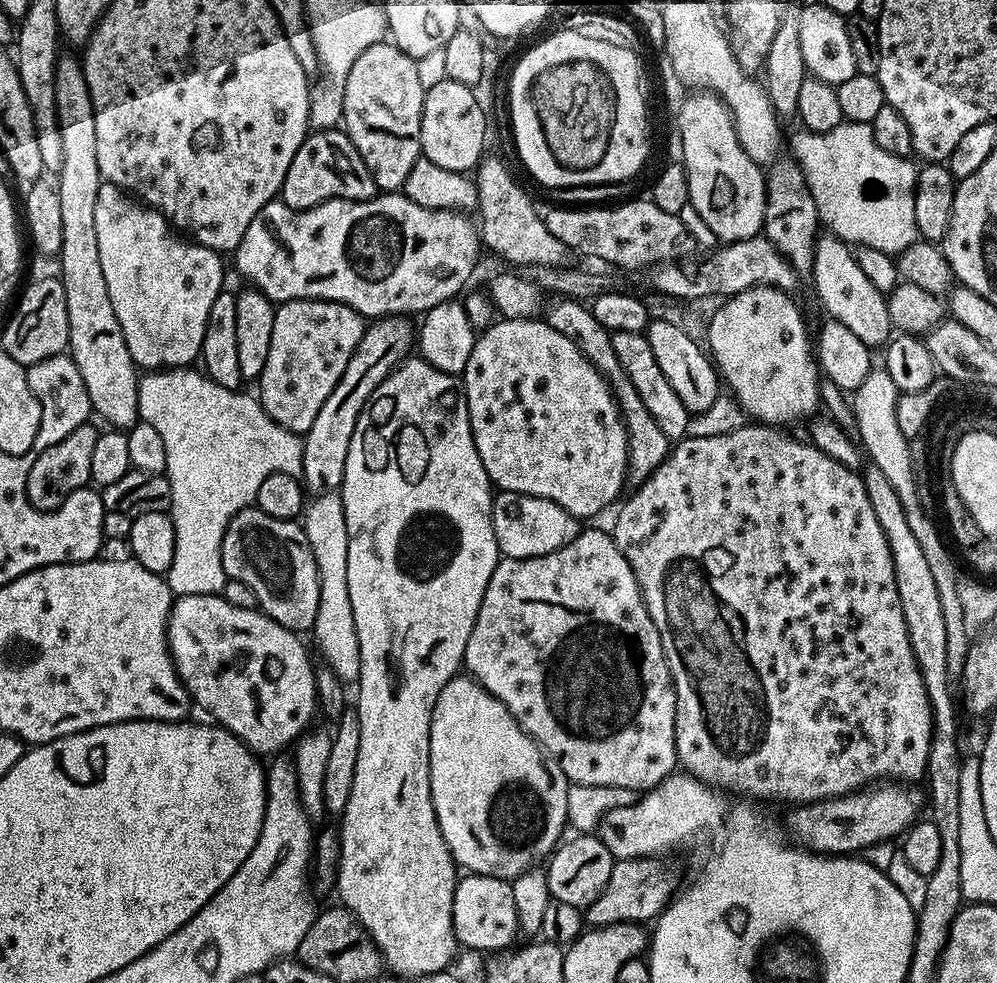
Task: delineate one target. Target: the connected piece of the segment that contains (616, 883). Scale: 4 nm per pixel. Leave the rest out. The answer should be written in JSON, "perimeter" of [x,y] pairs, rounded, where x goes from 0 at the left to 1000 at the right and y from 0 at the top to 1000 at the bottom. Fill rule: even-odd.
{"perimeter":[[[652,871],[618,875],[604,909],[600,909],[600,914],[596,914],[596,918],[592,918],[588,926],[589,939],[593,943],[603,944],[617,940],[637,940],[647,938],[646,936],[657,937],[669,924],[671,916],[676,910],[675,904],[679,902],[677,893],[670,891],[670,883],[666,877],[665,874]]]}

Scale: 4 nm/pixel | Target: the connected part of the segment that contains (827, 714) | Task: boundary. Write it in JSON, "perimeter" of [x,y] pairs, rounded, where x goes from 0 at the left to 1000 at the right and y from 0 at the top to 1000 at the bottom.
{"perimeter":[[[750,429],[745,435],[736,437],[732,442],[720,442],[712,446],[690,444],[671,459],[669,466],[639,495],[642,497],[630,510],[627,508],[621,514],[622,522],[619,523],[618,530],[612,534],[612,540],[620,560],[624,560],[624,564],[636,580],[636,588],[640,592],[643,604],[646,605],[646,614],[650,619],[652,629],[656,637],[660,637],[668,673],[674,683],[674,693],[678,699],[678,771],[681,780],[689,788],[727,808],[753,812],[758,816],[795,814],[793,817],[798,820],[815,818],[818,814],[835,814],[839,810],[851,810],[854,806],[862,806],[863,803],[880,796],[926,795],[931,784],[931,768],[935,754],[935,719],[931,713],[927,691],[921,682],[921,673],[917,669],[917,661],[913,657],[909,629],[905,629],[905,612],[901,609],[901,595],[897,593],[897,572],[893,564],[893,555],[889,555],[889,543],[885,543],[885,535],[881,535],[881,527],[877,523],[877,515],[873,515],[873,507],[869,503],[869,494],[864,481],[845,474],[845,470],[837,470],[837,466],[832,466],[824,458],[817,456],[813,450],[807,450],[805,447],[804,449],[797,448],[796,445],[789,444],[786,439],[789,438],[778,433]]]}

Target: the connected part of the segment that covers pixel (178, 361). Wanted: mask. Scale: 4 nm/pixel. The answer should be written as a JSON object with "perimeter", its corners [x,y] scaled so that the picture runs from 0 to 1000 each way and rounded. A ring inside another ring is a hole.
{"perimeter":[[[107,185],[101,186],[98,193],[94,227],[98,237],[98,262],[102,262],[106,295],[110,295],[110,307],[114,311],[118,332],[122,332],[122,340],[134,369],[144,376],[168,376],[196,371],[203,356],[211,311],[215,311],[215,303],[219,303],[226,292],[222,257],[192,243],[182,242],[161,216],[137,205],[124,192]]]}

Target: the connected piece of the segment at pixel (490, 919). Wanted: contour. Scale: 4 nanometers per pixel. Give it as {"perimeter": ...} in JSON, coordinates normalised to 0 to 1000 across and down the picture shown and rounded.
{"perimeter":[[[462,890],[455,905],[453,937],[458,957],[464,963],[466,960],[469,964],[478,964],[481,968],[489,968],[488,970],[513,965],[514,955],[522,948],[513,898],[494,891]]]}

